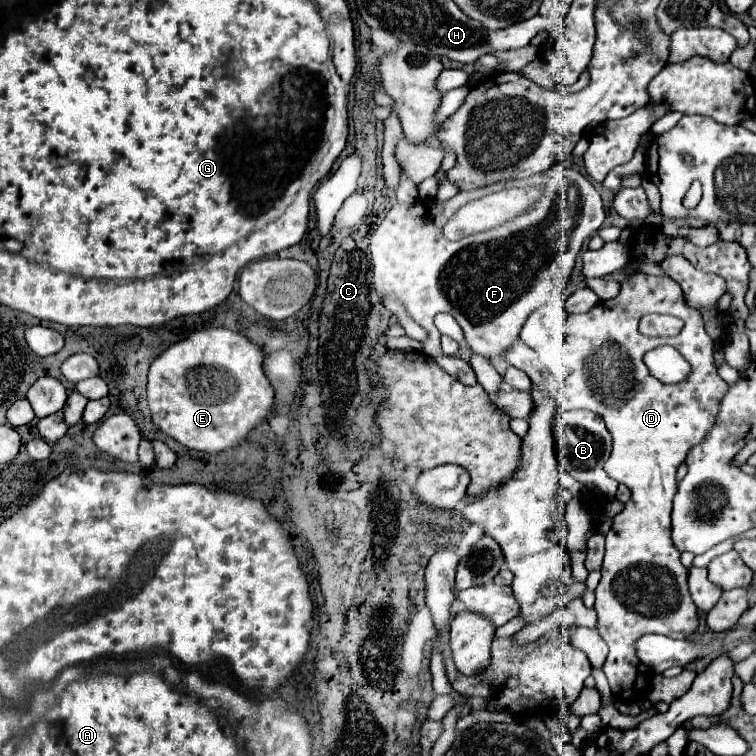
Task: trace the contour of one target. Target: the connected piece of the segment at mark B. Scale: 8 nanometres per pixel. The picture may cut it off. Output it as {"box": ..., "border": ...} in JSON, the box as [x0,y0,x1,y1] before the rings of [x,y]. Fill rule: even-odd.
{"box":[556,411,618,497],"border":[[[564,411],[558,417],[556,449],[558,449],[560,467],[568,475],[572,475],[576,481],[602,489],[606,493],[606,497],[614,497],[616,487],[618,487],[618,483],[604,473],[604,463],[612,449],[610,443],[612,443],[612,439],[608,435],[608,429],[604,427],[604,421],[596,413],[592,413],[592,411]]]}

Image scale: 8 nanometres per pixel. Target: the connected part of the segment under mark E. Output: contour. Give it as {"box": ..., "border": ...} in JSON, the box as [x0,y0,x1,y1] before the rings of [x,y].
{"box":[146,327,274,453],"border":[[[224,327],[196,331],[188,339],[174,343],[160,357],[156,357],[148,371],[146,395],[156,427],[184,447],[204,453],[220,453],[224,449],[236,447],[242,439],[246,439],[248,431],[270,413],[274,403],[274,391],[262,371],[260,347],[250,343],[242,333],[234,333]]]}

